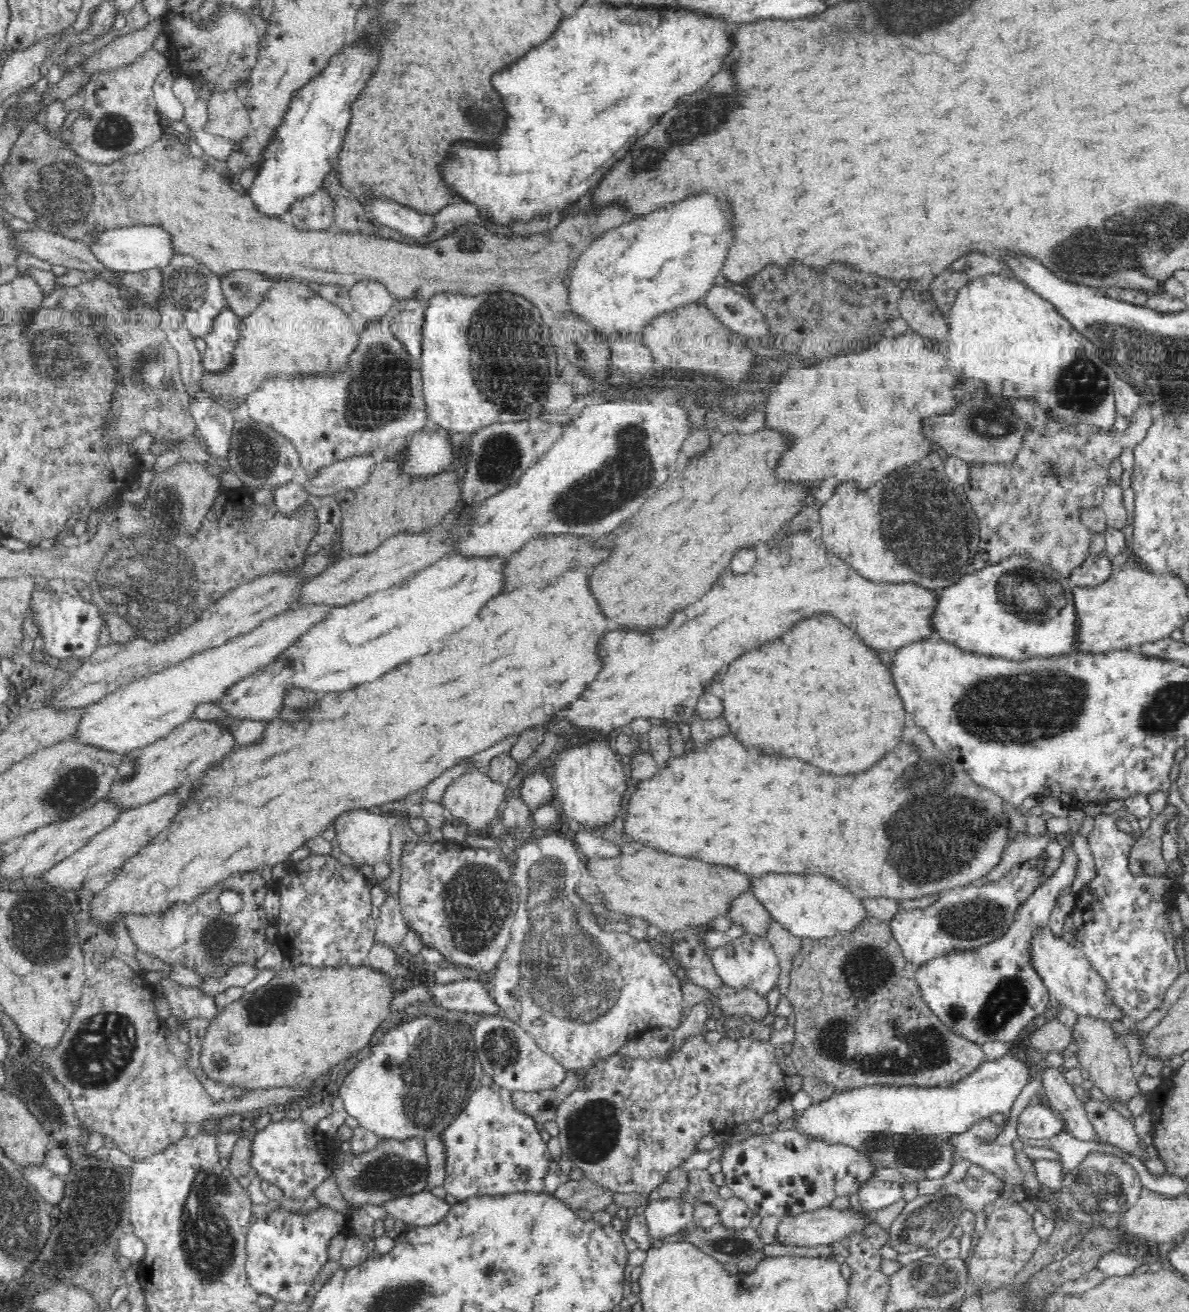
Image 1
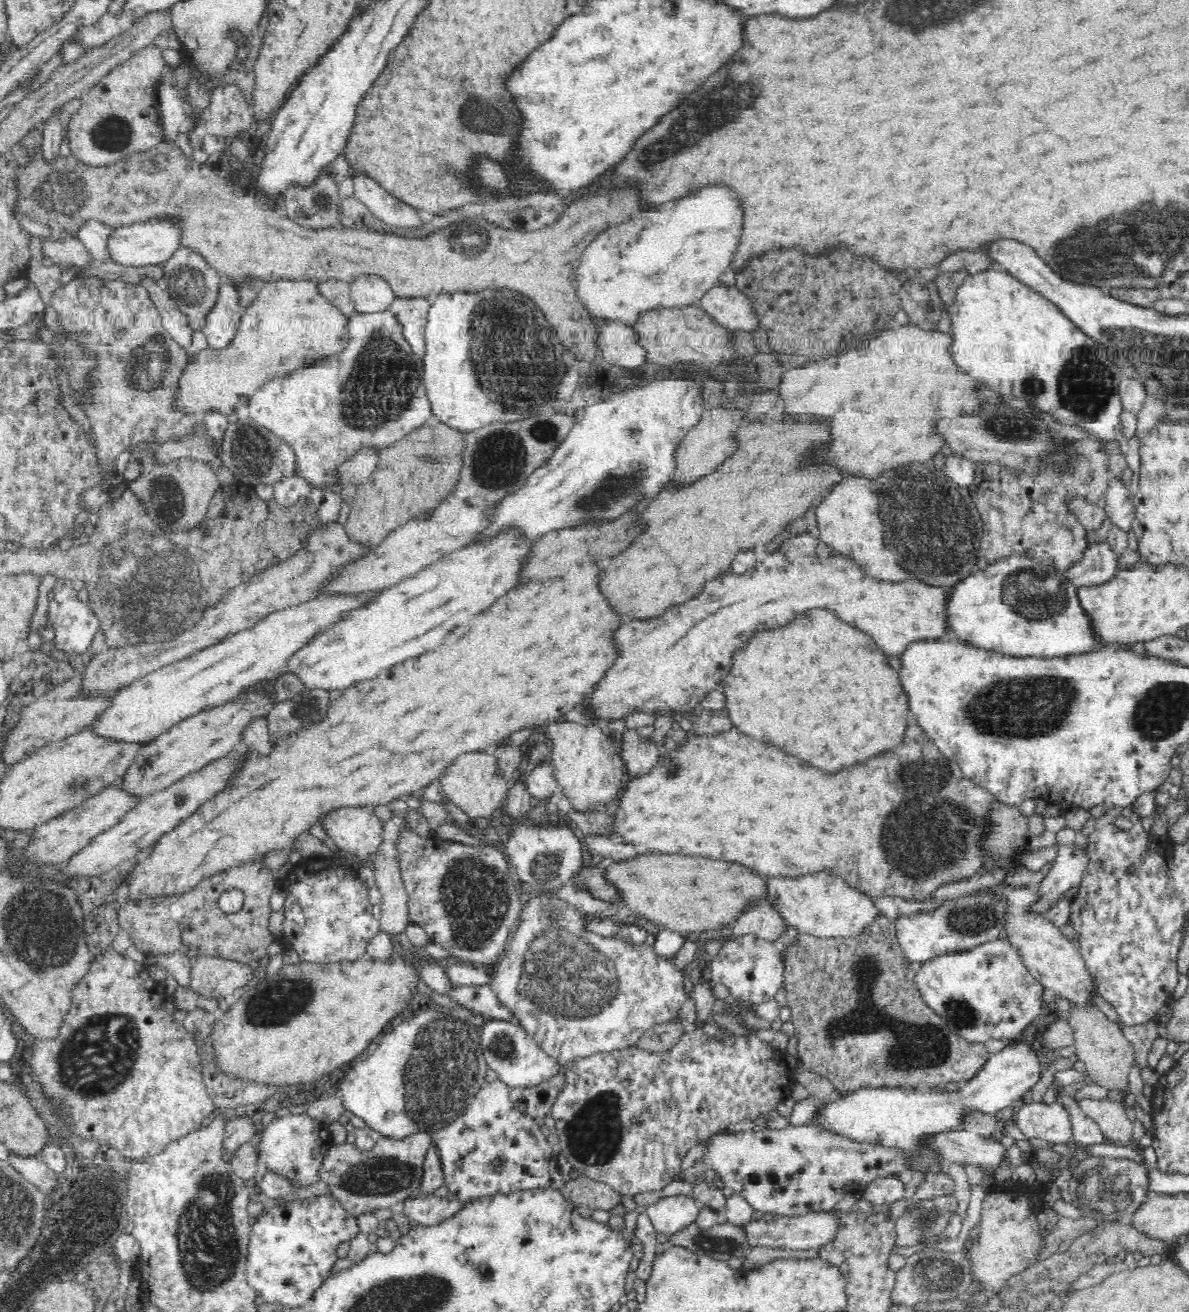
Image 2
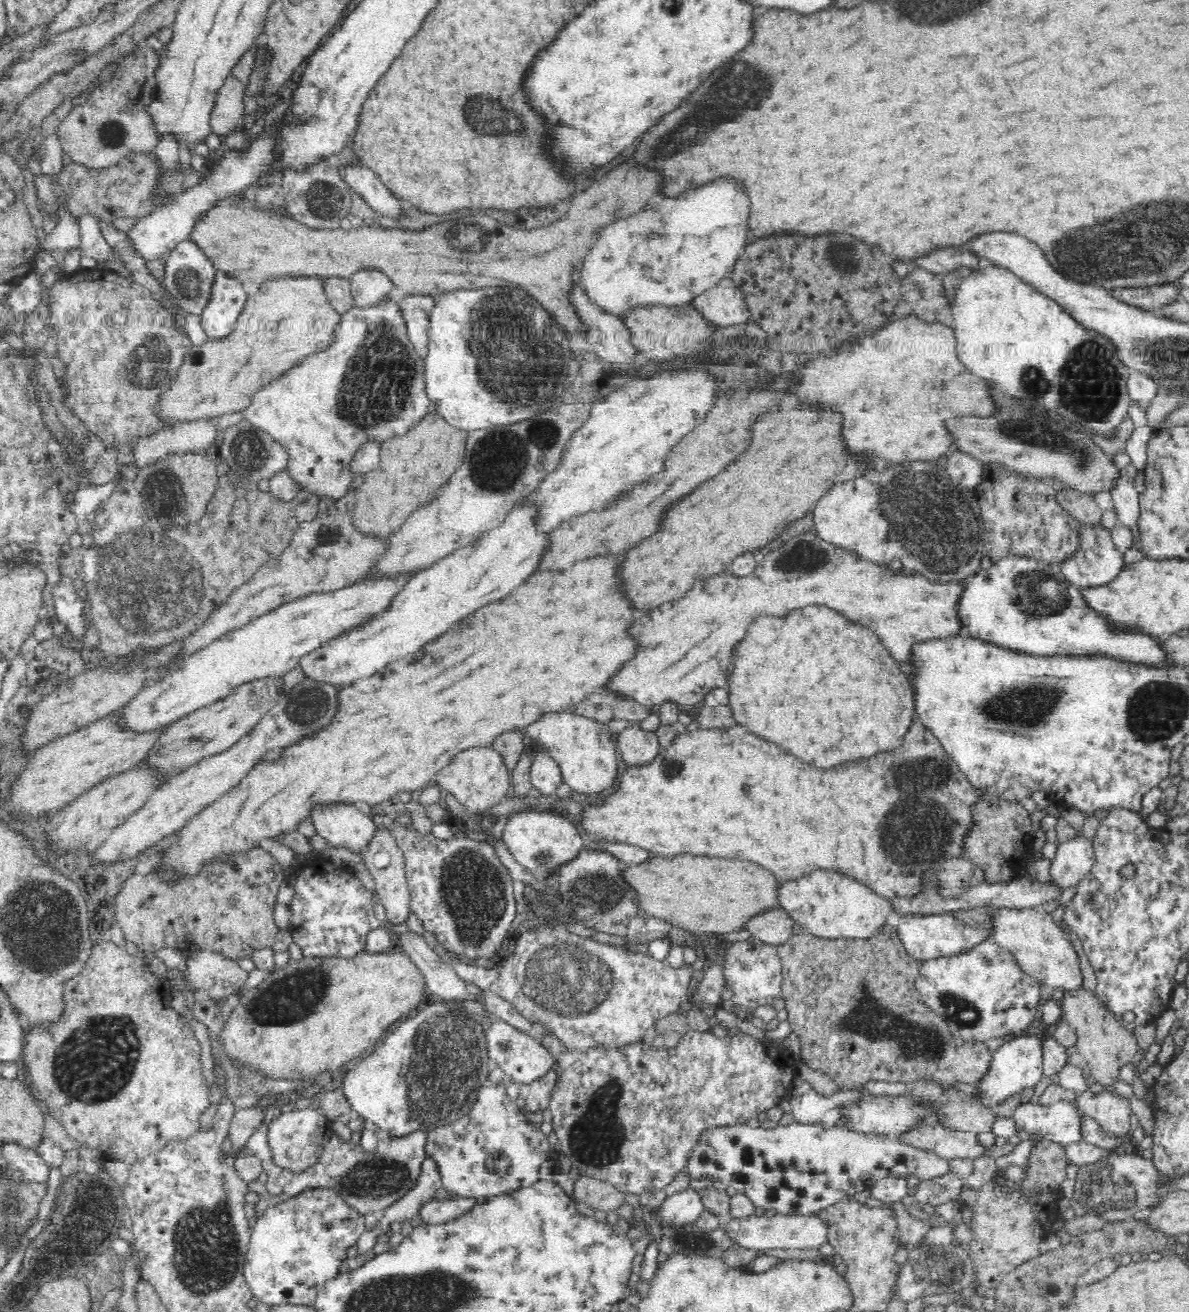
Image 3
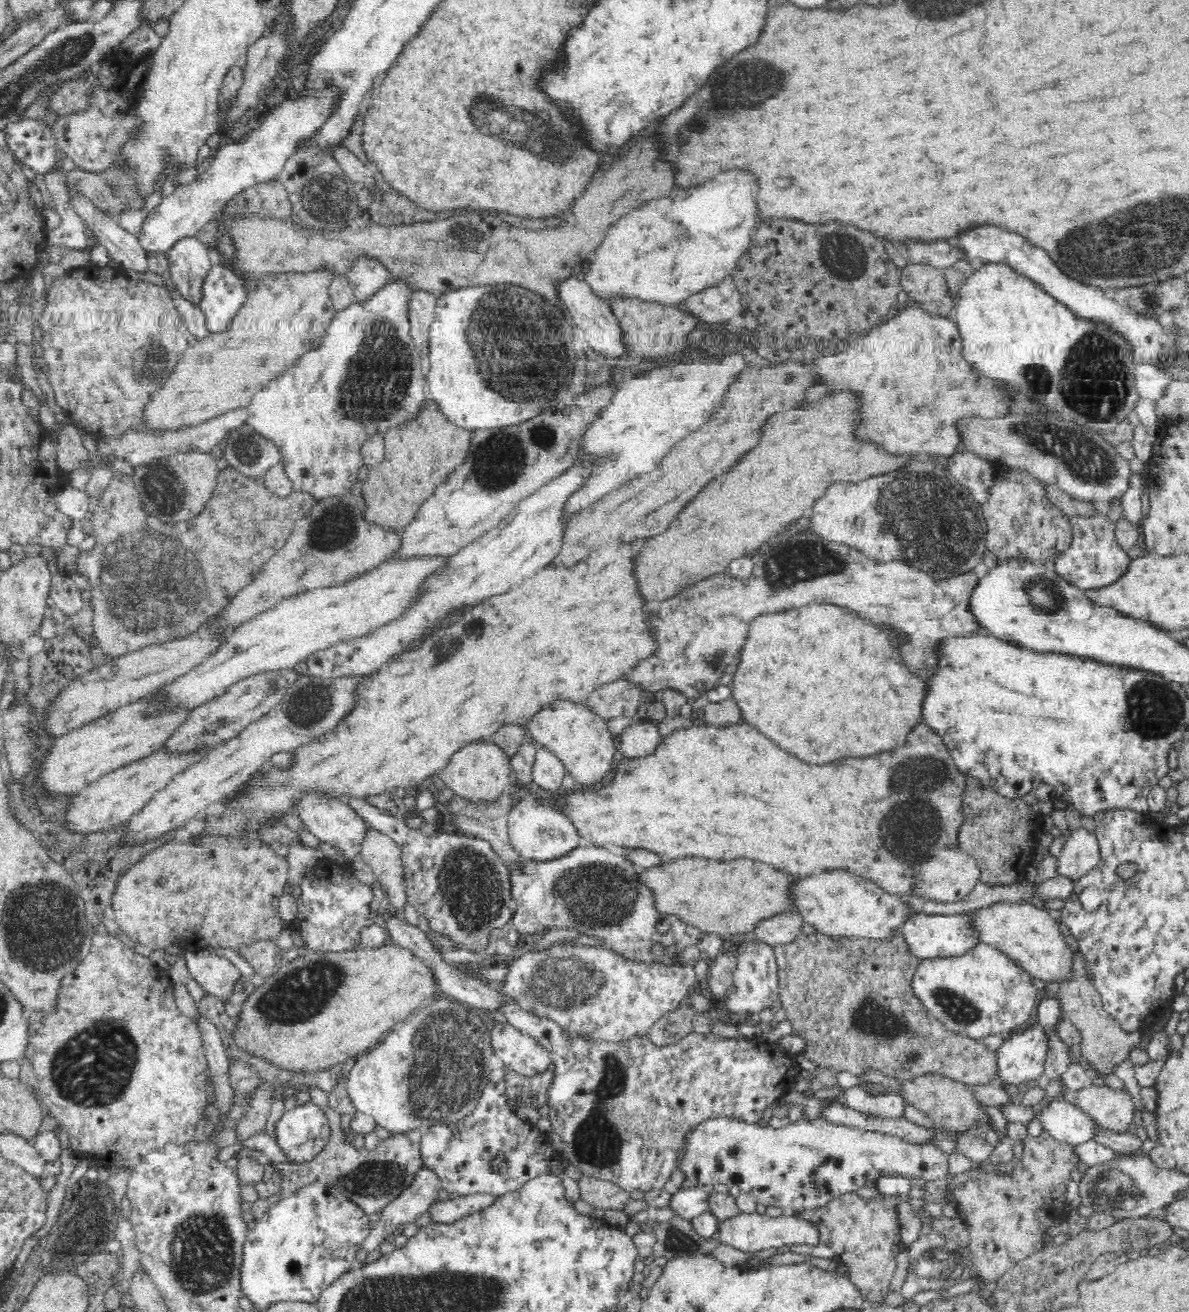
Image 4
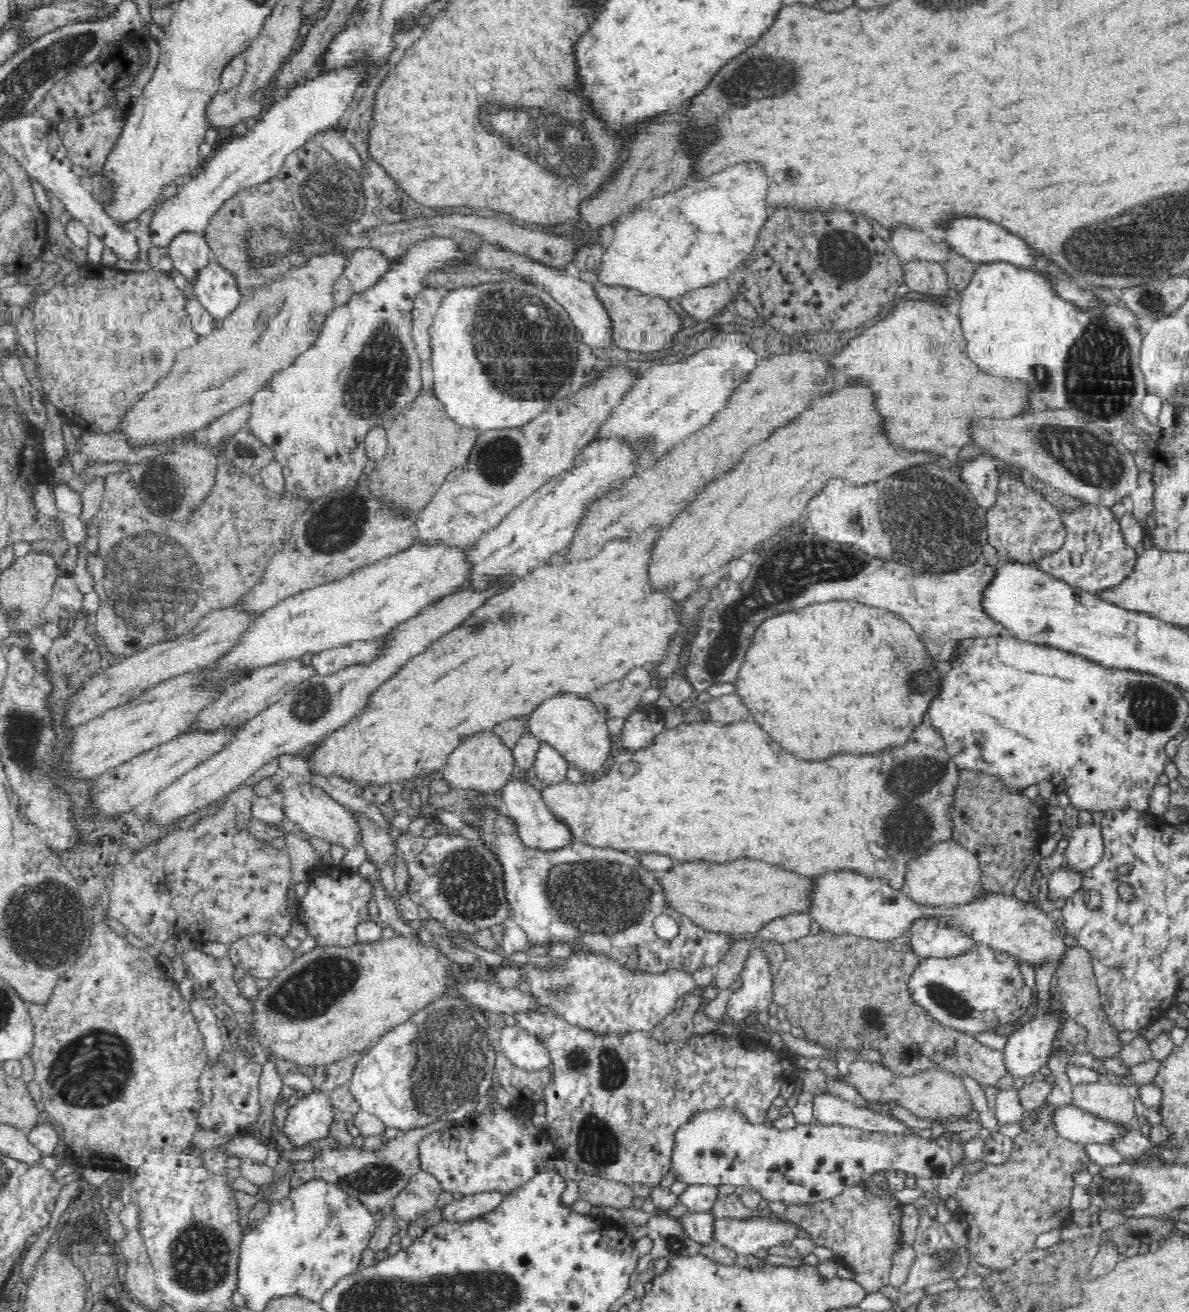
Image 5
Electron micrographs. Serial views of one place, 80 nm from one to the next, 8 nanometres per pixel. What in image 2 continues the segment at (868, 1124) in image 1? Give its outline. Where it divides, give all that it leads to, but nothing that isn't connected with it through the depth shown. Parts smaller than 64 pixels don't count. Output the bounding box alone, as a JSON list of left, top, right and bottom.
[818,1040,1042,1172]

